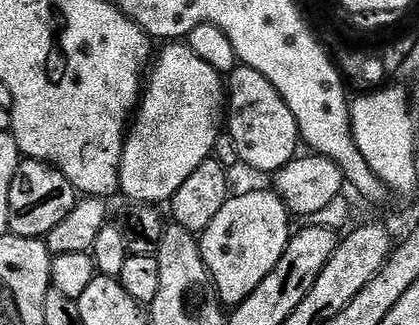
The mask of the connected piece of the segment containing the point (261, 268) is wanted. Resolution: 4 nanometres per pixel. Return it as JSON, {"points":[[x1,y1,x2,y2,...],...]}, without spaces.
{"points":[[274,190,251,191,248,195,228,198,227,203,213,217,199,239,201,257,205,261,220,304,234,309,254,293,273,273,273,269,287,252,291,243,293,216,287,204]]}

